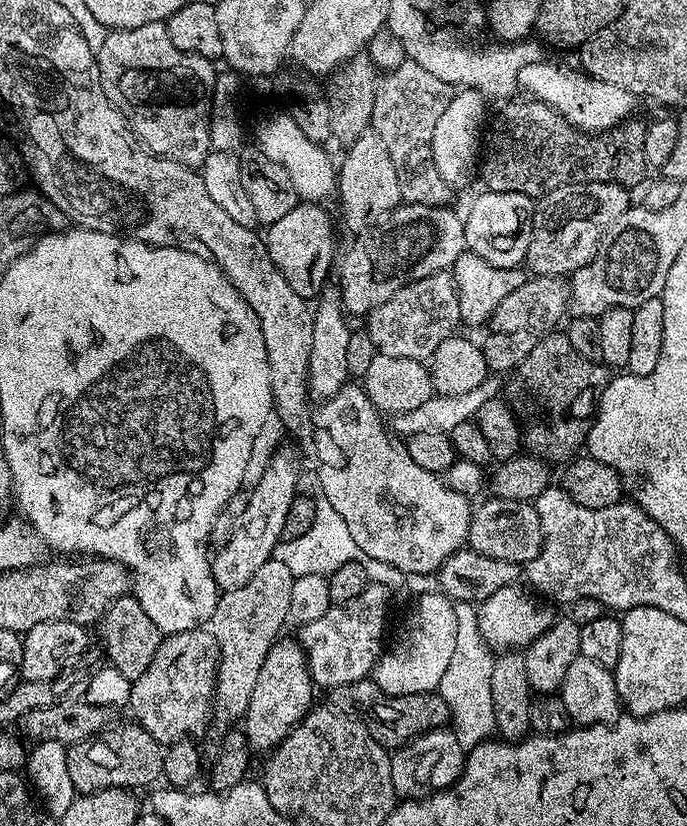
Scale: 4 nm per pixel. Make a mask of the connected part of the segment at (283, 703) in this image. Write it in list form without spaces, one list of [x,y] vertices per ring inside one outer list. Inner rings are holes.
[[[277,638],[270,646],[270,650],[266,654],[266,662],[262,662],[262,670],[258,670],[258,682],[254,682],[254,694],[250,694],[250,706],[242,717],[242,731],[248,739],[248,745],[256,754],[271,753],[272,749],[280,745],[292,733],[292,727],[300,723],[300,719],[309,712],[314,704],[312,701],[314,685],[308,669],[308,654],[299,639],[284,639]]]

